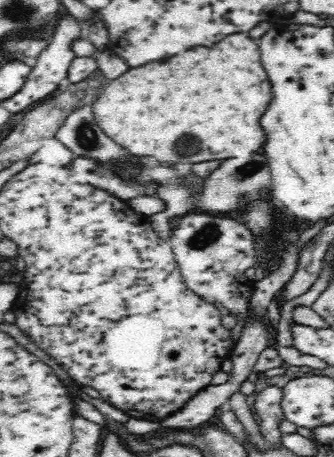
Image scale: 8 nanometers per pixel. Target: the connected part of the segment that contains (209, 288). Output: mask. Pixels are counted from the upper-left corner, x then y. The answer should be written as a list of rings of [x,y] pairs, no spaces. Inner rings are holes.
[[[191,211],[181,216],[181,221],[166,242],[172,247],[175,259],[179,264],[183,281],[191,291],[206,300],[207,303],[221,303],[243,327],[255,319],[255,312],[251,306],[253,297],[252,282],[246,277],[247,269],[255,268],[257,263],[257,249],[253,234],[240,220],[233,215],[215,212]]]

